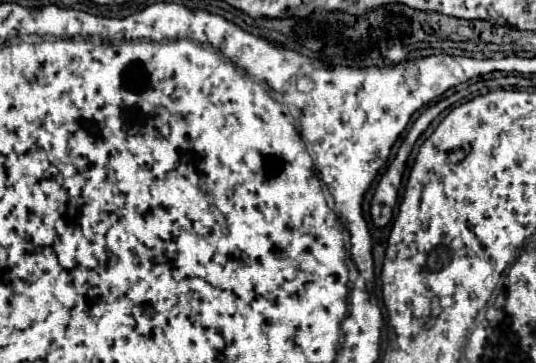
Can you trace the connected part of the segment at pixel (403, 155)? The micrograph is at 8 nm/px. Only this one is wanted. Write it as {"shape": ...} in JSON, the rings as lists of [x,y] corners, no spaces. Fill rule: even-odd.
{"shape":[[[454,94],[450,98],[444,98],[432,106],[428,106],[418,118],[416,122],[412,124],[412,128],[408,130],[396,158],[392,160],[392,164],[388,166],[388,170],[384,172],[384,176],[380,178],[378,186],[376,186],[376,192],[374,192],[374,198],[372,198],[372,206],[370,206],[370,214],[372,214],[372,220],[376,226],[386,226],[390,220],[392,220],[392,214],[394,214],[394,208],[396,208],[396,202],[398,202],[398,190],[402,186],[402,174],[404,174],[404,168],[406,168],[406,160],[416,144],[416,140],[420,138],[420,134],[428,128],[428,124],[442,112],[446,110],[448,106],[452,106],[460,96]]]}

